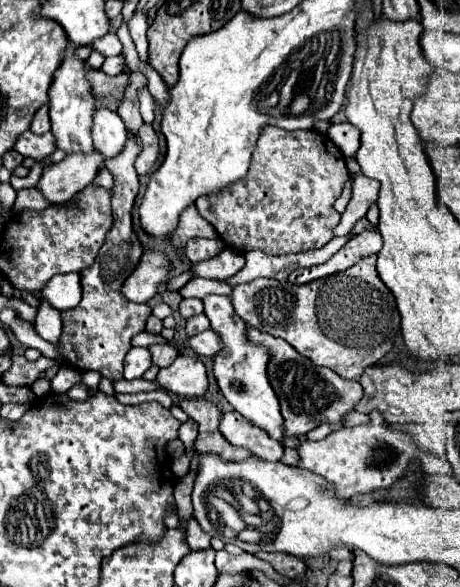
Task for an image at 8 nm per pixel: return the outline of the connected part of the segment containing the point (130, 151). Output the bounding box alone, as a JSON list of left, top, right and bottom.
[58,135,152,381]

